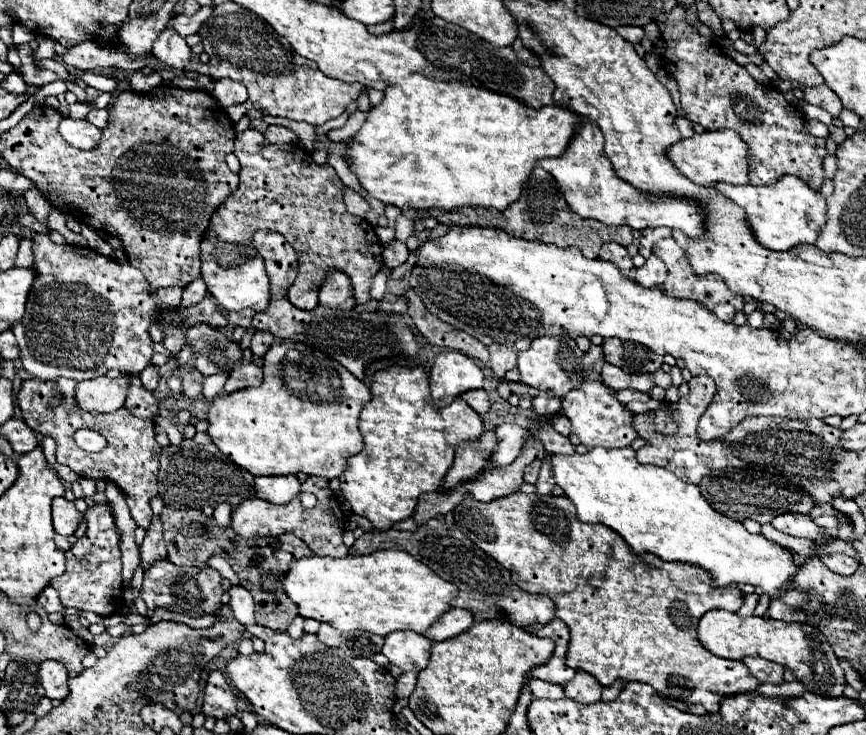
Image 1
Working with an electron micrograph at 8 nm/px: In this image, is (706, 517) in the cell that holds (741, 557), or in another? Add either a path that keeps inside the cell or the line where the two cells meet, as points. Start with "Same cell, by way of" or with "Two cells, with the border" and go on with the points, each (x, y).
Same cell, by way of (725, 548)

